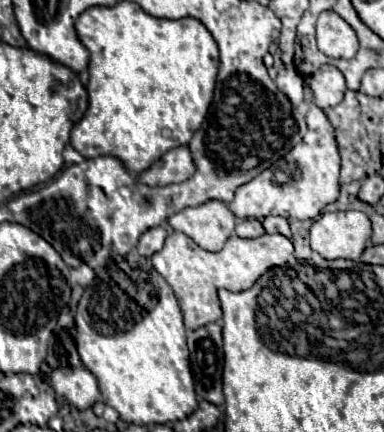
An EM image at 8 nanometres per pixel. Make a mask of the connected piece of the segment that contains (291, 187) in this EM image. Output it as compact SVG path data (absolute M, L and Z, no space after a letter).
M305 85L305 101L311 105L307 113L307 135L295 145L277 167L269 167L259 173L253 181L241 185L235 191L235 199L229 203L229 211L237 219L265 219L269 215L293 217L293 219L317 219L321 209L335 203L339 197L339 151L335 147L333 127L325 113L313 103L311 93Z

